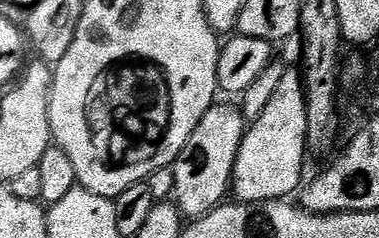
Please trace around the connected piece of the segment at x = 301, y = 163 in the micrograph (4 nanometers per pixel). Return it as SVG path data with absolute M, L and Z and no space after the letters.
M287 68L268 107L264 107L256 120L249 122L240 143L232 182L233 196L238 196L235 198L239 202L281 201L289 198L289 193L297 194L303 184L302 168L306 165L306 153L308 154L308 111L304 77L297 68L294 69Z

